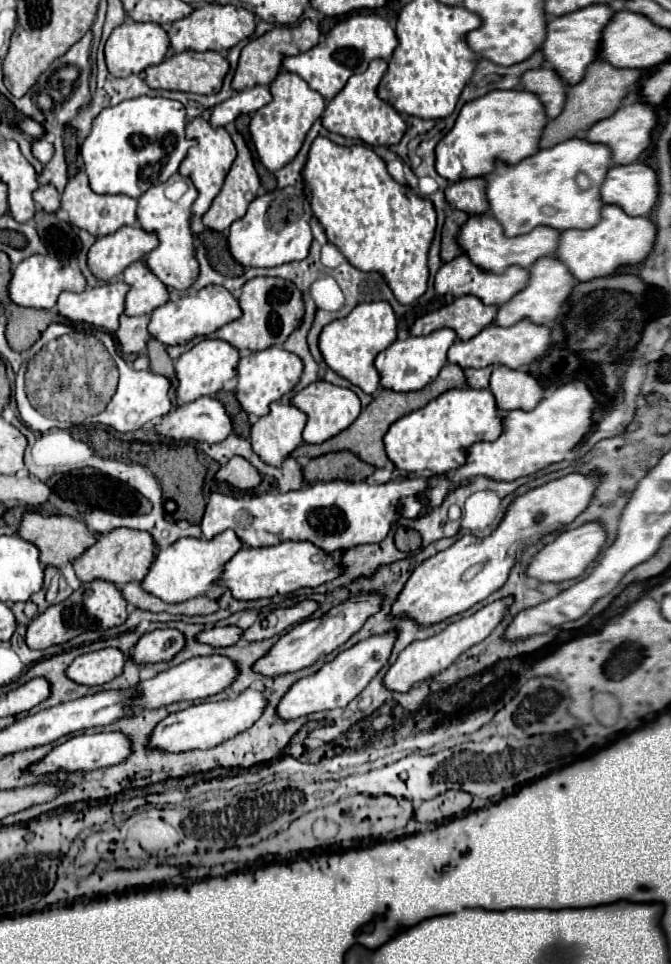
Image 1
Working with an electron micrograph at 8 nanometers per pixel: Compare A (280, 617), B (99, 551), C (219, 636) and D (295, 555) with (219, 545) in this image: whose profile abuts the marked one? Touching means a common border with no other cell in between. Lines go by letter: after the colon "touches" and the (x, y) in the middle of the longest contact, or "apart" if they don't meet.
A: apart
B: touches (150, 565)
C: apart
D: touches (227, 562)

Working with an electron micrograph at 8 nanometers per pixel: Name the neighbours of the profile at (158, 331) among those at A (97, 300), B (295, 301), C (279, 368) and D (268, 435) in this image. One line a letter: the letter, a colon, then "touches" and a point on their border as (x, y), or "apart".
A: apart
B: touches (232, 320)
C: apart
D: apart

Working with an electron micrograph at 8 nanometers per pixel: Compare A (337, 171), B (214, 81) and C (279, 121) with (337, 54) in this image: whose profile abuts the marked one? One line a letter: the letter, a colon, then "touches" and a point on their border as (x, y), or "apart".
A: apart
B: apart
C: touches (307, 83)

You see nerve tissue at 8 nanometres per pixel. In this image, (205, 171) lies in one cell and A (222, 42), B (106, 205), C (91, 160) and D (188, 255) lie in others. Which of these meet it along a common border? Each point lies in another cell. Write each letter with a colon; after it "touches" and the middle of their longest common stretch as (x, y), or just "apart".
A: apart
B: apart
C: touches (190, 148)
D: touches (195, 188)

